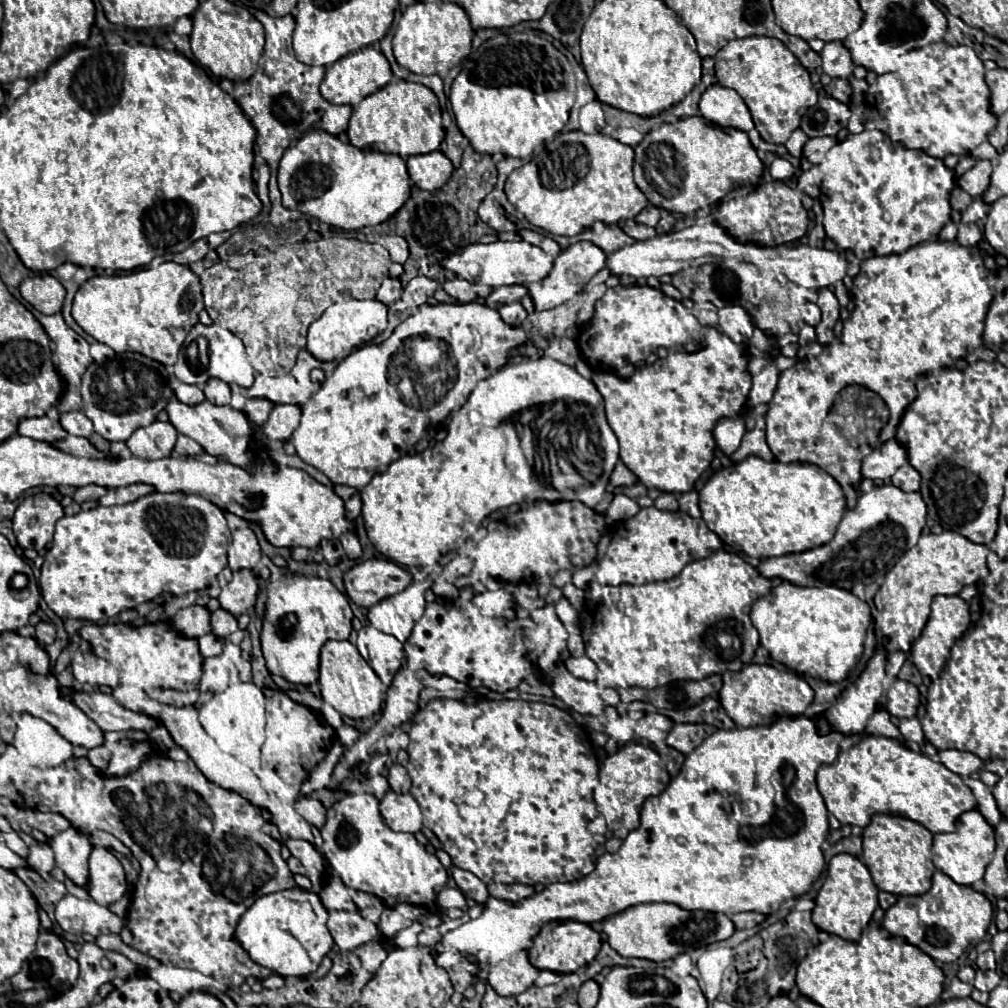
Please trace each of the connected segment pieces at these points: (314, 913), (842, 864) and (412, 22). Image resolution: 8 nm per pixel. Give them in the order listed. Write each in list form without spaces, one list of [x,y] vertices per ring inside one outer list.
[[[285,889],[285,891],[277,891],[277,893],[269,893],[269,895],[263,895],[259,897],[239,919],[237,927],[235,927],[235,939],[241,943],[241,947],[249,953],[249,957],[281,975],[281,977],[307,977],[311,973],[317,971],[317,967],[321,965],[321,959],[331,951],[333,947],[333,937],[327,929],[327,909],[321,905],[321,899],[315,895],[315,893],[309,893],[309,891],[301,891],[301,889]]]
[[[849,853],[835,855],[829,861],[827,877],[815,899],[815,909],[813,909],[815,927],[825,933],[839,935],[847,941],[857,941],[861,931],[871,921],[873,911],[877,909],[877,893],[879,893],[879,889],[873,883],[869,869],[865,867],[865,863],[859,857],[849,855]]]
[[[415,3],[409,5],[397,25],[393,27],[391,49],[399,67],[415,73],[415,75],[439,75],[445,77],[449,69],[453,69],[467,53],[471,53],[473,27],[469,23],[467,13],[455,3]]]

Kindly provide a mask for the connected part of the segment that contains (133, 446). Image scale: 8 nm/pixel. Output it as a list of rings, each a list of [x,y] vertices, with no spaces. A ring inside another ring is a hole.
[[[153,421],[147,427],[137,429],[127,441],[127,449],[139,457],[139,459],[163,459],[173,453],[177,441],[177,431],[173,429],[171,423],[161,423]]]

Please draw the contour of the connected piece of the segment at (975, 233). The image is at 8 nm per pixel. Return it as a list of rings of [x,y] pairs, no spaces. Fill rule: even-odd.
[[[961,223],[959,225],[959,235],[957,235],[957,241],[965,247],[971,247],[971,245],[979,245],[981,241],[981,231],[975,223]]]

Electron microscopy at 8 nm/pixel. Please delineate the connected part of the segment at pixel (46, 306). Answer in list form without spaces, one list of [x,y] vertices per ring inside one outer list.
[[[53,275],[27,277],[19,285],[21,297],[43,315],[55,315],[63,307],[65,289]]]

